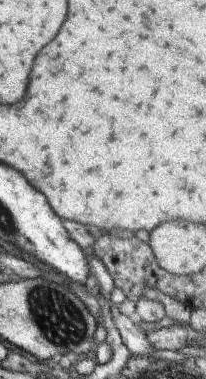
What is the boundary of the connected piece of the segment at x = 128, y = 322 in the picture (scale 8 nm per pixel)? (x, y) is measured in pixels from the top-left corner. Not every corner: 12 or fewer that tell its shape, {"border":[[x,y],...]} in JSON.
{"border":[[109,301],[110,318],[132,356],[150,355],[146,335]]}

